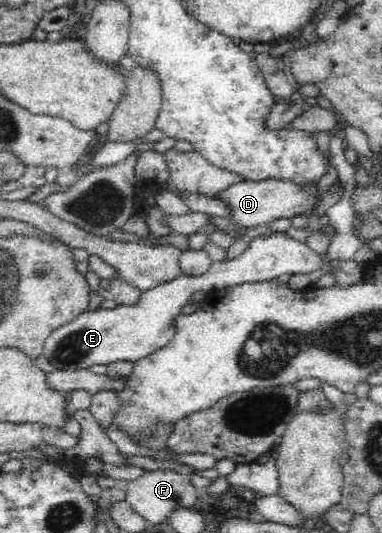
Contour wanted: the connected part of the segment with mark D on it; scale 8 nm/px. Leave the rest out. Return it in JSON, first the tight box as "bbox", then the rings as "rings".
{"bbox":[214,182,316,230],"rings":[[[238,182],[221,192],[218,192],[214,199],[218,199],[224,209],[226,209],[226,218],[233,224],[236,224],[241,230],[256,228],[256,226],[269,225],[272,220],[280,218],[292,218],[297,214],[308,214],[316,201],[316,189],[308,188],[301,190],[294,184],[285,184],[284,182]]]}

